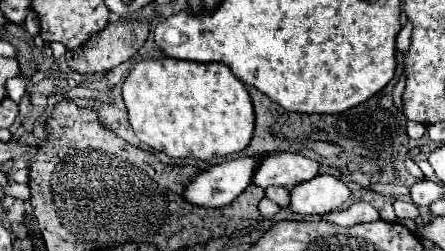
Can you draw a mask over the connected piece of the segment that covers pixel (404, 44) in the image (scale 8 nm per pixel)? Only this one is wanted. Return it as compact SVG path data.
M408 20L406 24L404 24L404 28L398 32L398 38L396 38L396 48L398 48L398 52L404 56L406 52L408 52L408 48L410 48L410 34L412 34L412 22Z

